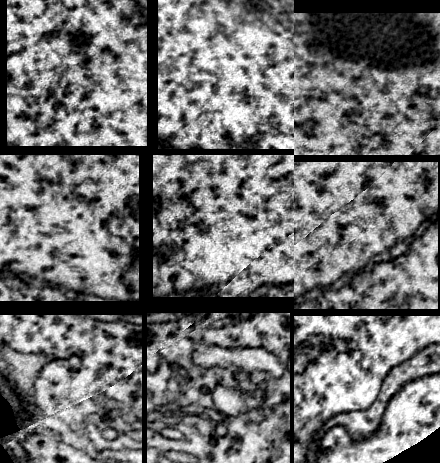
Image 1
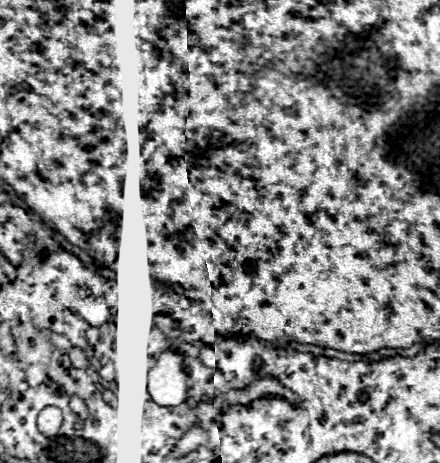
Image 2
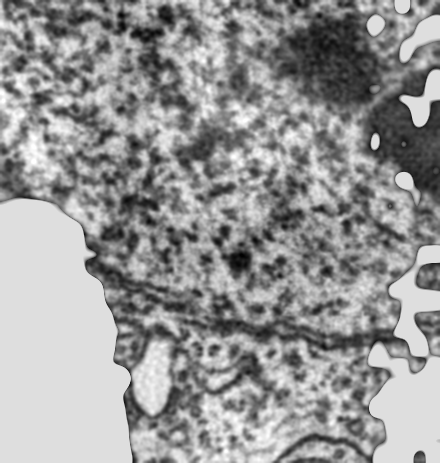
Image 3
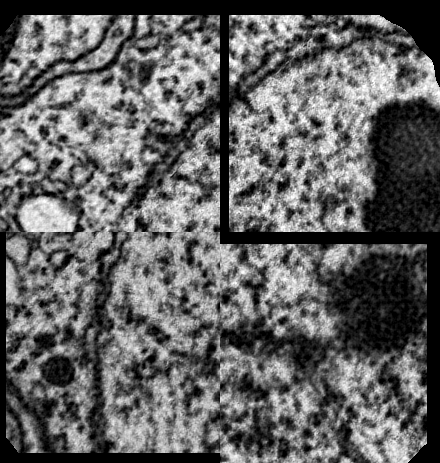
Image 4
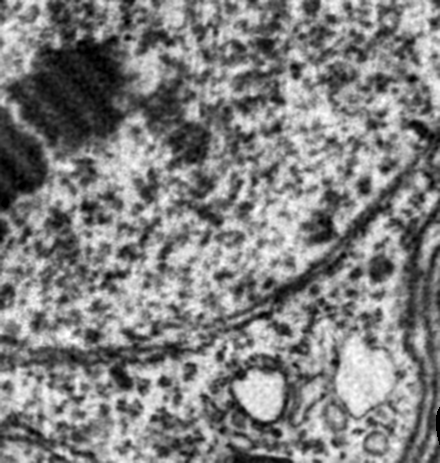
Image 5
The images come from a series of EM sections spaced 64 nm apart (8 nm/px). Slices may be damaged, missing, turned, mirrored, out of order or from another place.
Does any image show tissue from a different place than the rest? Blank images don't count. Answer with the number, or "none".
none

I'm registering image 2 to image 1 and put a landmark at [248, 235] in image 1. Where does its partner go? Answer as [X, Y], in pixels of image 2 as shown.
[227, 283]

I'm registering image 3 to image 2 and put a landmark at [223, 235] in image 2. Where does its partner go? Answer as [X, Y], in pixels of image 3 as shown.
[212, 224]

